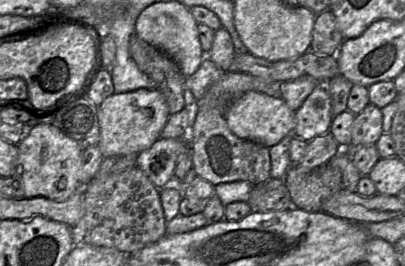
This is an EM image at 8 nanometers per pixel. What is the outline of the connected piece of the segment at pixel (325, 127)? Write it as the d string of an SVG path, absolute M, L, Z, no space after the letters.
M319 84L295 111L292 134L308 143L316 136L328 133L332 119L331 96L326 86Z

